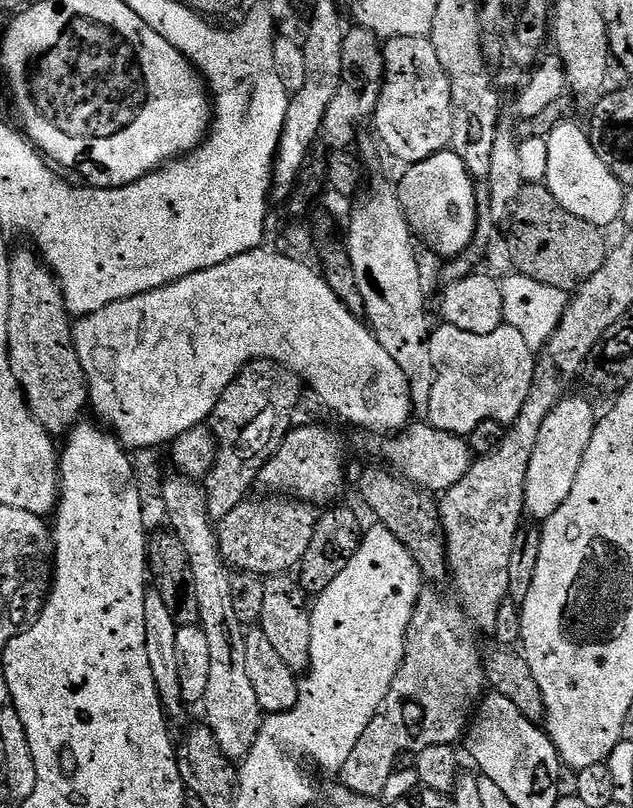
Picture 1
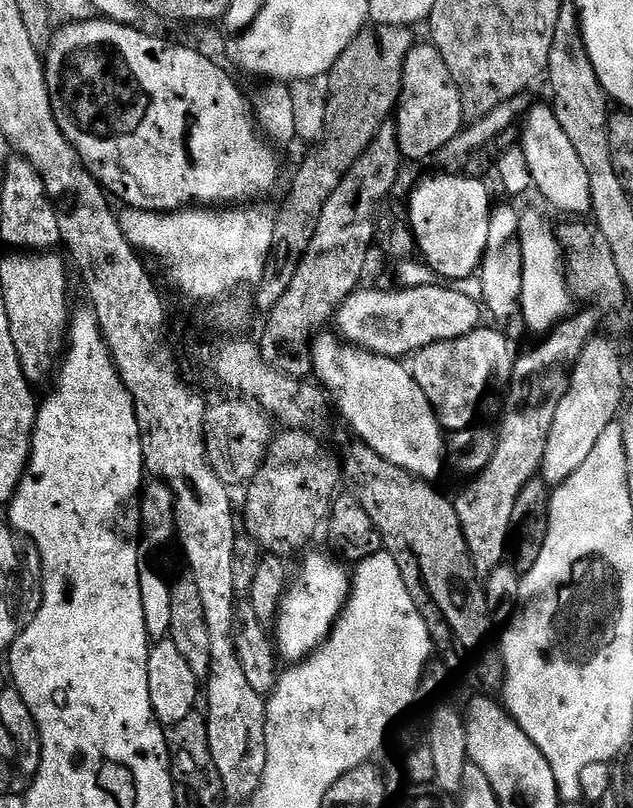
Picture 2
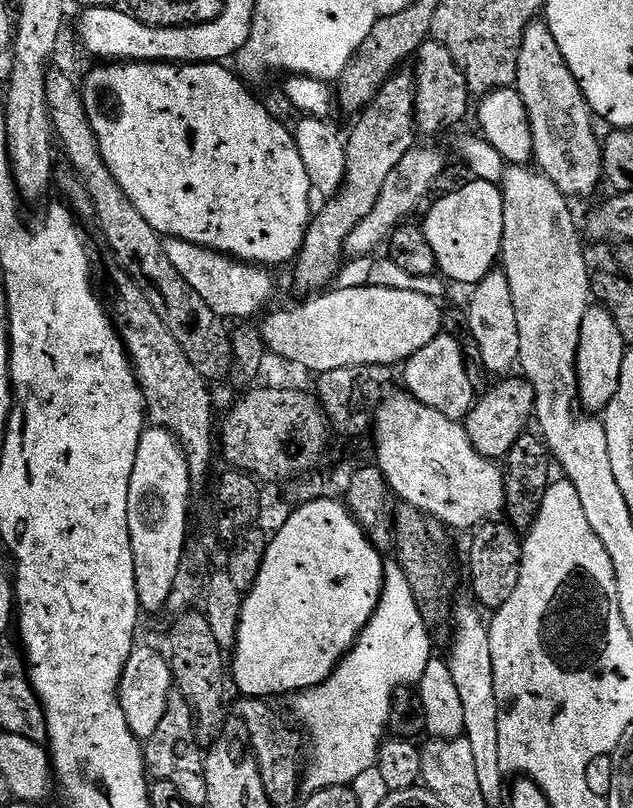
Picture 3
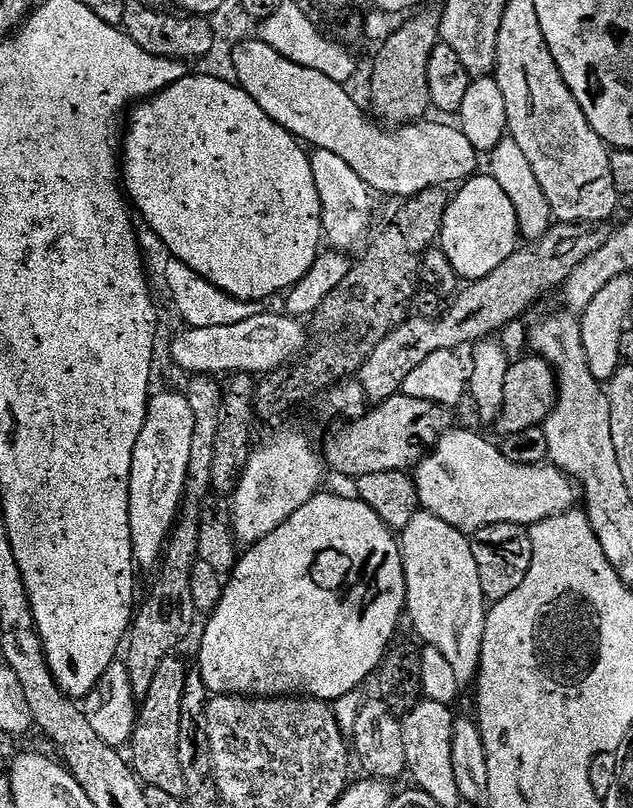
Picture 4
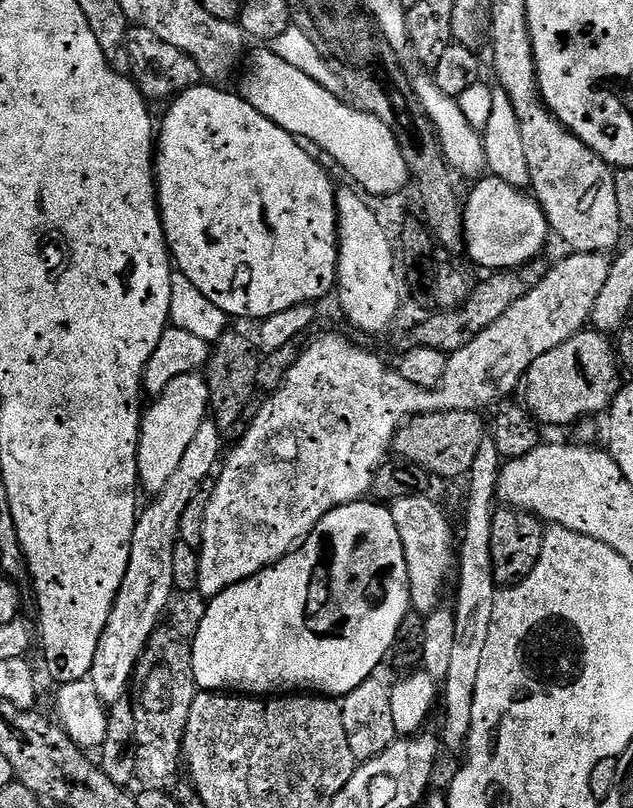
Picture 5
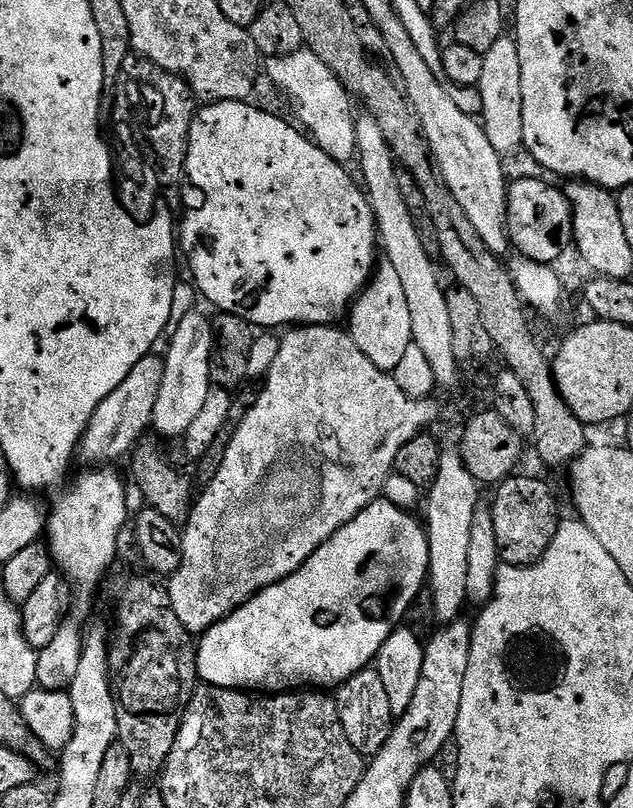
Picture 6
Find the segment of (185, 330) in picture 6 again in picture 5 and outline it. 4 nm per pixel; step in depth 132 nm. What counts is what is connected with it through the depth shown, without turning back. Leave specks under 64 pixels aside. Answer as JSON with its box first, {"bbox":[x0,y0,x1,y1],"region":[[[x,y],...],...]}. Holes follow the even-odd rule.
{"bbox":[138,374,209,494],"region":[[[193,374],[190,376],[179,376],[174,378],[162,390],[160,396],[151,401],[152,405],[147,405],[140,421],[140,445],[138,446],[138,481],[139,487],[144,488],[149,494],[155,494],[166,486],[166,482],[174,475],[174,469],[182,463],[182,454],[186,454],[186,446],[190,446],[194,434],[198,431],[198,426],[209,415],[208,407],[208,381],[203,375]]]}

